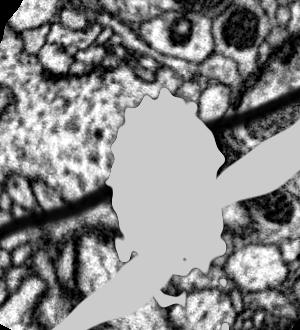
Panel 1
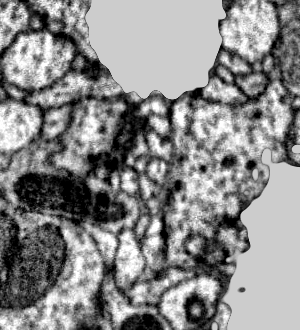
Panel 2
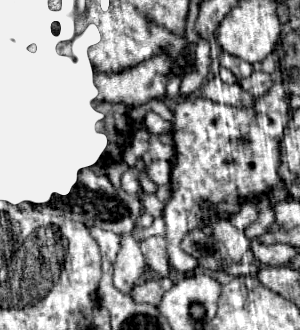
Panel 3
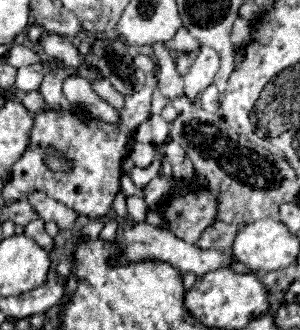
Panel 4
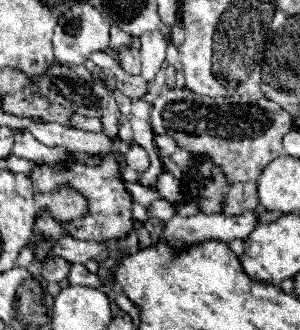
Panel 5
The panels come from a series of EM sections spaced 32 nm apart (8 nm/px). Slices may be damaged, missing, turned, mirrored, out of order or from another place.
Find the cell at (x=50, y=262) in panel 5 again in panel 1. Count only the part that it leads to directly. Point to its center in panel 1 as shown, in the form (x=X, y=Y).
(x=17, y=188)

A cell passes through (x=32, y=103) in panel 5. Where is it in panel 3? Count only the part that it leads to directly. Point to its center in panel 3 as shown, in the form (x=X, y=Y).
(x=277, y=255)

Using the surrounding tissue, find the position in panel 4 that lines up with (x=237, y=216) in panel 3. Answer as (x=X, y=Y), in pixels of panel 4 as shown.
(x=81, y=92)

